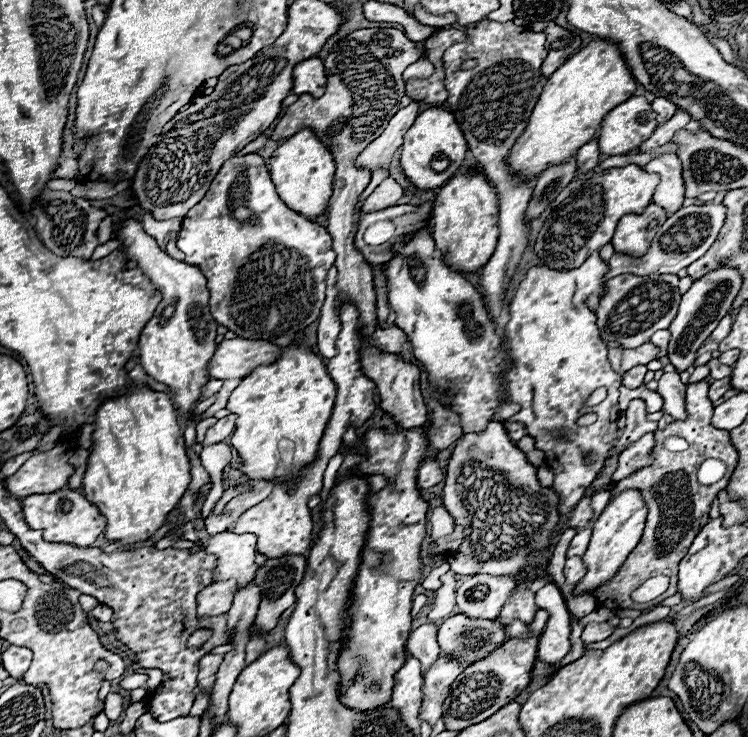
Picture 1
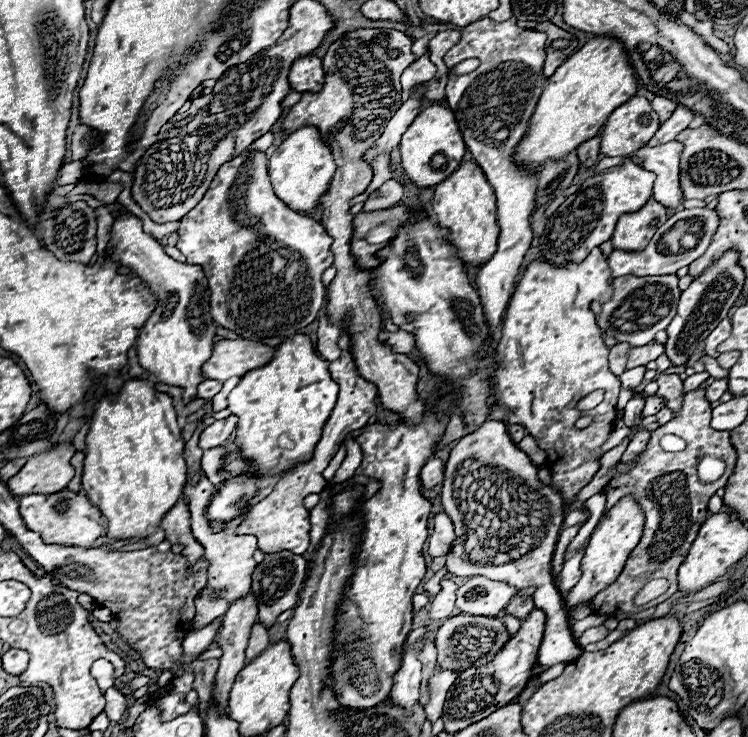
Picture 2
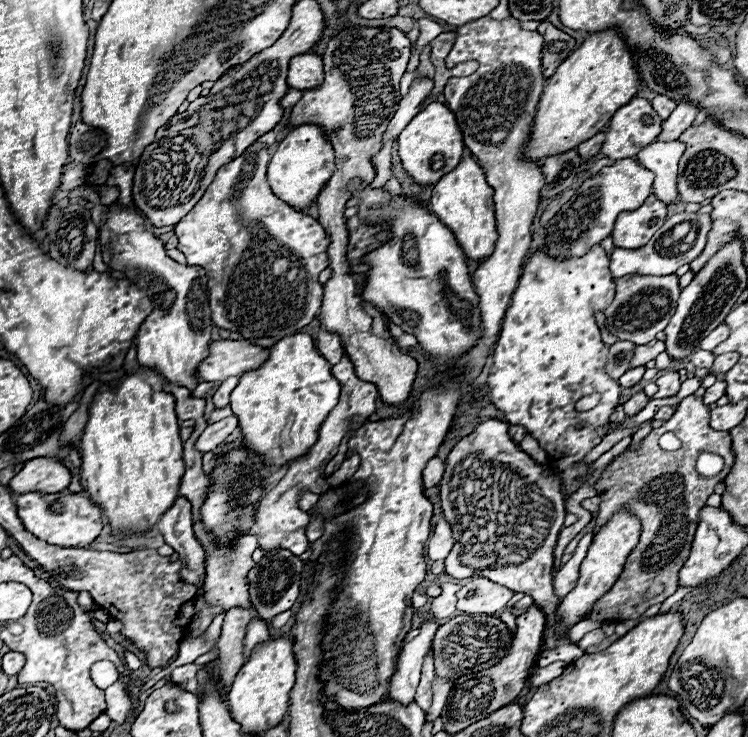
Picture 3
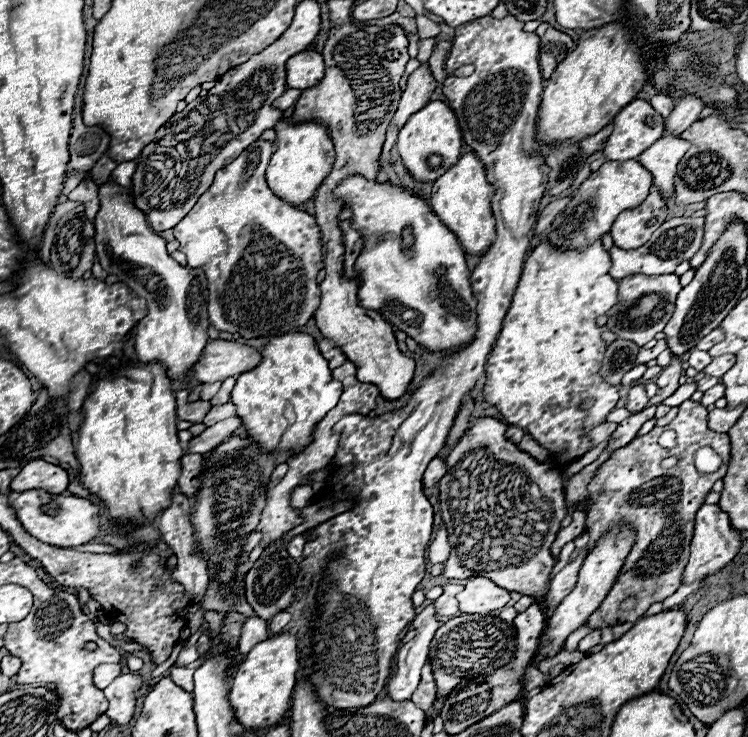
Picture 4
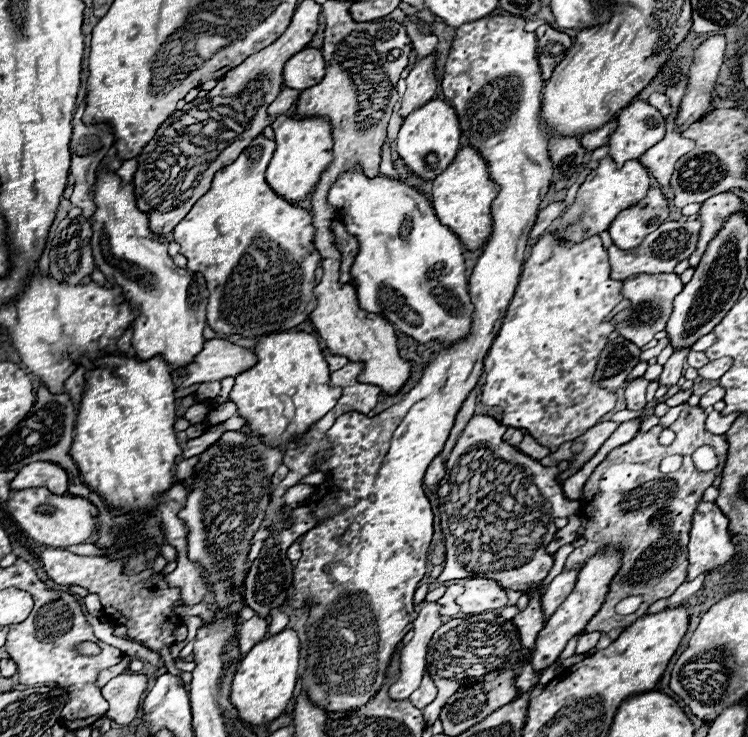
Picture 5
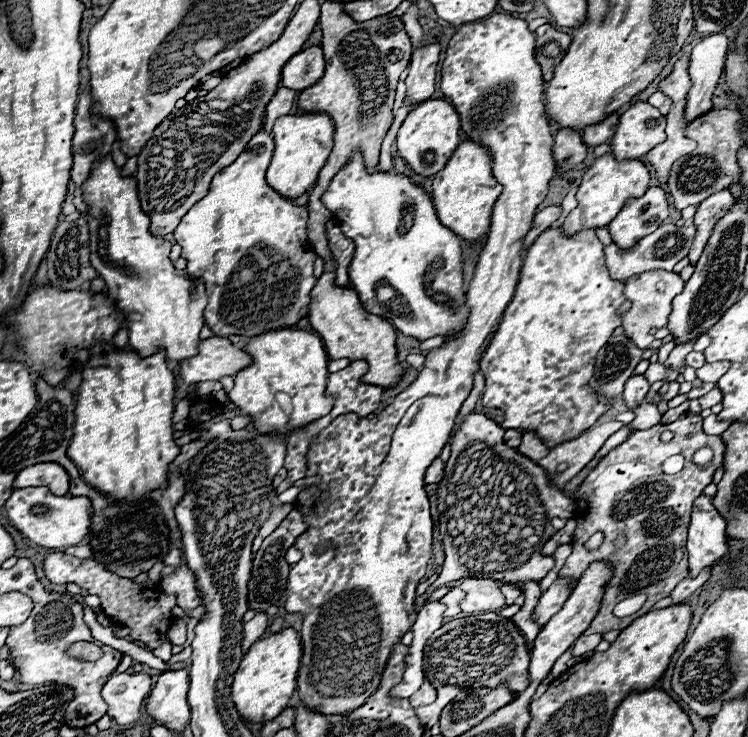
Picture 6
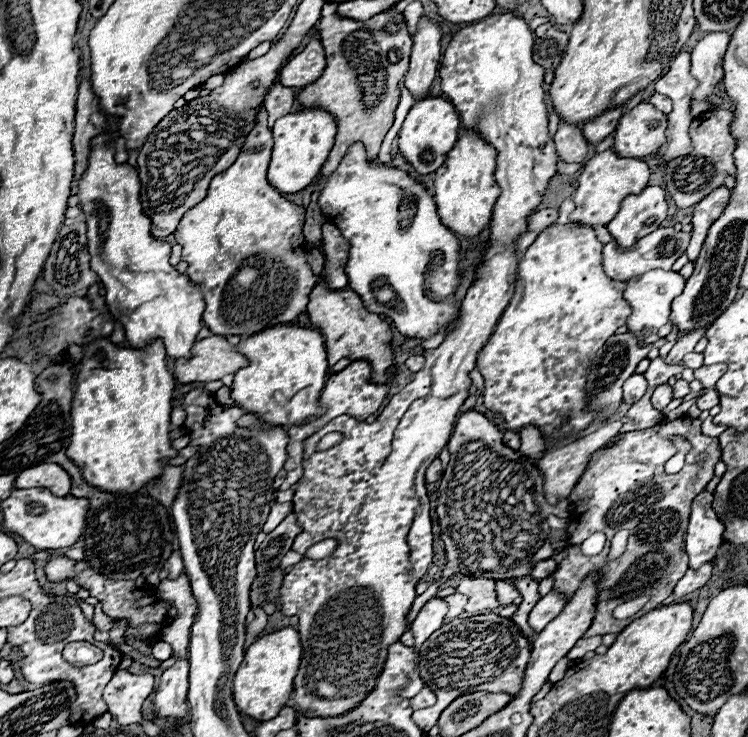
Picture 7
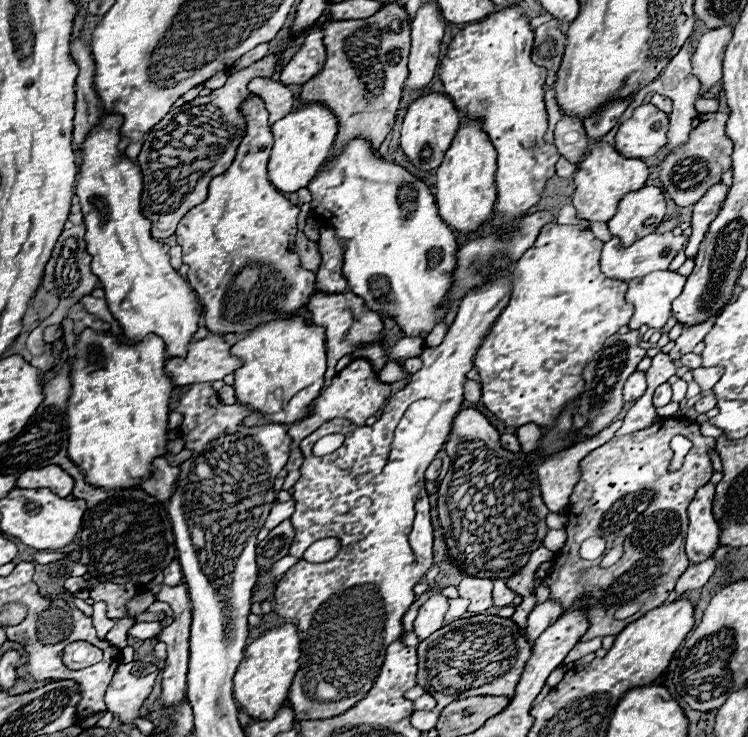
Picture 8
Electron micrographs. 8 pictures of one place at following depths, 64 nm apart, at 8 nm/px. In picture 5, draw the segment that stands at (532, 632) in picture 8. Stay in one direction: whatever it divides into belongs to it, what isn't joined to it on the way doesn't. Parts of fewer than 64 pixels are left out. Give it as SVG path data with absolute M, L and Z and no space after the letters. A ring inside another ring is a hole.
M576 570L562 572L544 590L544 594L542 594L542 614L544 614L546 620L560 608L560 604L564 602L564 598L568 598L568 594L572 592L572 586L576 584L576 578L578 578Z

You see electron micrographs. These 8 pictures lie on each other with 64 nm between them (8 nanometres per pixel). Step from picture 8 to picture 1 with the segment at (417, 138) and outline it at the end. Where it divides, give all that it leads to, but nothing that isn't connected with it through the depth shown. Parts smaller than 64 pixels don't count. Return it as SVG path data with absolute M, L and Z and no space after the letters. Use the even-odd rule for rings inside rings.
M428 108L416 118L412 128L404 134L404 144L400 150L402 150L400 164L404 168L404 174L410 178L410 182L420 190L434 190L434 188L440 188L448 178L452 178L456 174L456 170L462 166L468 144L464 140L462 130L458 128L454 116L448 110ZM436 154L444 154L450 160L450 166L446 168L446 172L434 172L430 168L430 162Z

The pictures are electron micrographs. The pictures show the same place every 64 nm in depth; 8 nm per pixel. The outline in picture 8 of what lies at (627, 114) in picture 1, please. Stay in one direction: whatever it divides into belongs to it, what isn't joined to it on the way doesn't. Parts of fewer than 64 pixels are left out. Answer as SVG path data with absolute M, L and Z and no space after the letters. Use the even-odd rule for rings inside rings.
M642 104L632 118L620 124L616 134L616 150L626 158L654 156L666 144L668 114L652 104Z

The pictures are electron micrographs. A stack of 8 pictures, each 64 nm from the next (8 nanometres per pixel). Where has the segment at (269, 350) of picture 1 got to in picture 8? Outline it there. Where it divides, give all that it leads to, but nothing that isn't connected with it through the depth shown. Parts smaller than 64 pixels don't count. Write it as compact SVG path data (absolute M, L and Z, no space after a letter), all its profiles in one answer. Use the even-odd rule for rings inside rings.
M214 334L198 342L190 342L184 358L170 358L166 362L166 374L174 386L186 386L222 380L240 366L242 362L230 354L230 346L222 340L222 336Z

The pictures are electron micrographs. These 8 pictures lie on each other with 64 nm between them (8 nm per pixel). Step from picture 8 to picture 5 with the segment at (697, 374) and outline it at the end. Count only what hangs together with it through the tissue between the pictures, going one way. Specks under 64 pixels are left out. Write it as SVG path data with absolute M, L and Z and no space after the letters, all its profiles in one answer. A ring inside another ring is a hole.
M720 358L720 360L712 360L712 362L708 362L706 366L702 366L702 368L698 370L698 374L700 374L704 380L718 380L730 366L732 366L732 358Z

